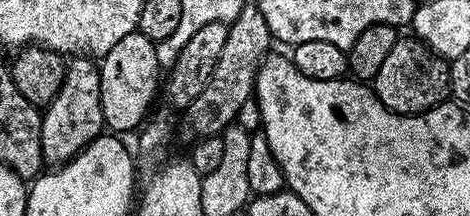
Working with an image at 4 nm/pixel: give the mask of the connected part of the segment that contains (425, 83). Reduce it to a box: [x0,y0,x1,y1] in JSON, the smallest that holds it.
[371,37,449,114]

